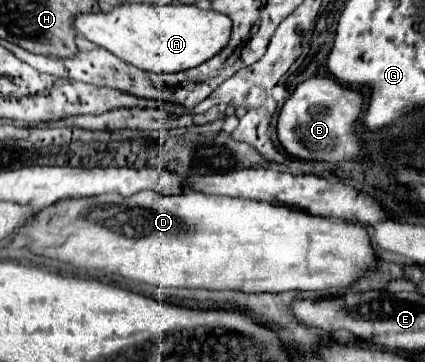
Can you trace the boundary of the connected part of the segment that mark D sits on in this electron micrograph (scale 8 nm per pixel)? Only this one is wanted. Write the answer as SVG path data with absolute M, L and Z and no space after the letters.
M140 191L132 197L98 195L90 199L66 199L42 209L32 223L18 231L18 235L32 239L28 249L36 255L66 261L76 267L112 271L158 287L238 289L244 293L328 291L364 279L378 263L378 255L370 245L370 235L364 225L308 215L262 201L216 197L194 191L184 195Z

